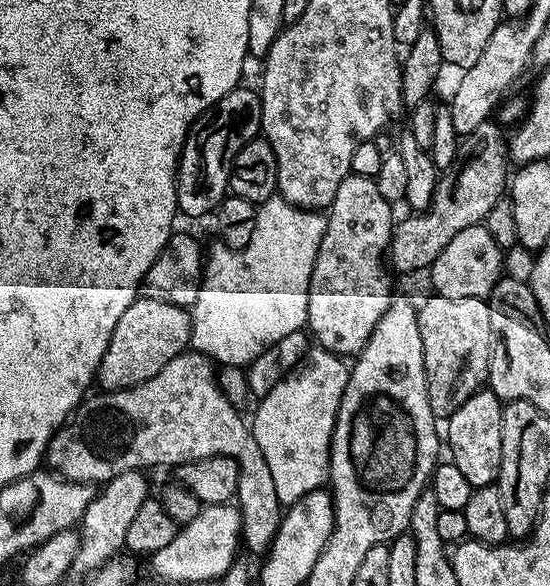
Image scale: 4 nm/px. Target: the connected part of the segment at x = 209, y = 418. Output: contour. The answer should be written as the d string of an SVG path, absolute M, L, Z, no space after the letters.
M194 352L178 354L157 376L149 376L141 384L128 390L109 390L96 393L96 398L88 397L79 403L79 409L63 423L47 446L45 462L60 478L69 482L102 484L121 476L130 470L146 471L146 466L172 466L178 468L187 462L205 460L213 456L231 458L239 465L239 483L237 484L237 505L243 517L241 542L258 556L266 555L271 547L273 536L281 524L285 510L278 500L272 473L257 440L252 434L252 427L245 421L240 411L225 396L219 387L216 367L210 358Z

